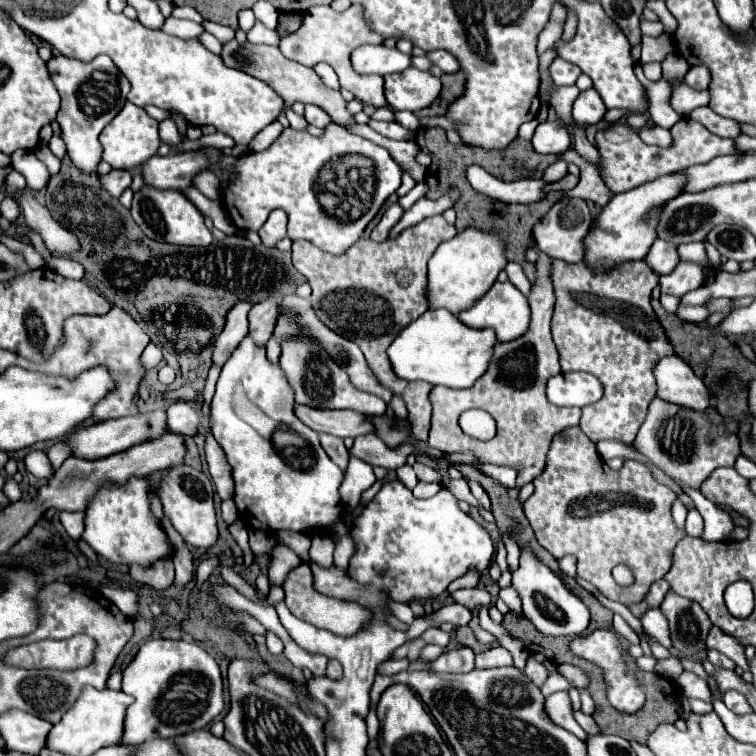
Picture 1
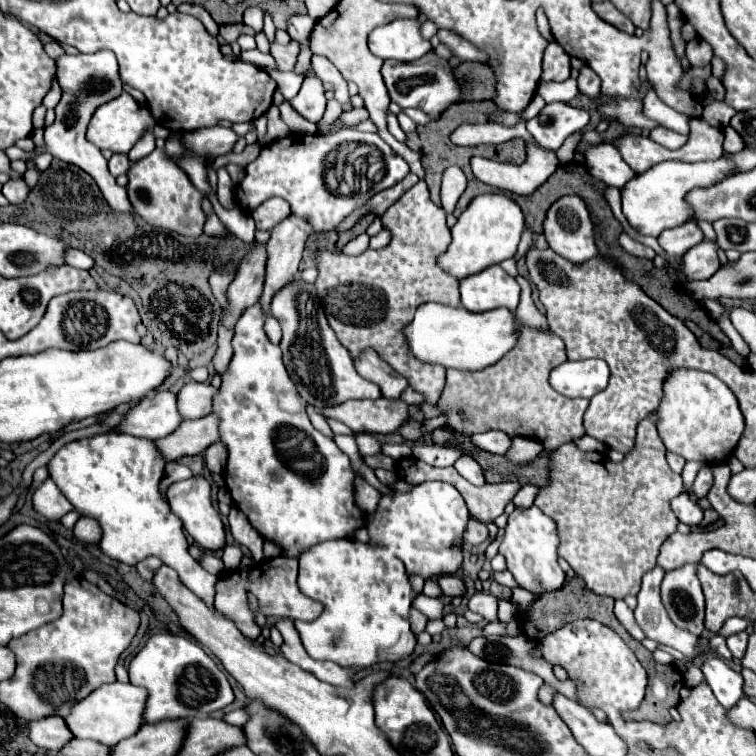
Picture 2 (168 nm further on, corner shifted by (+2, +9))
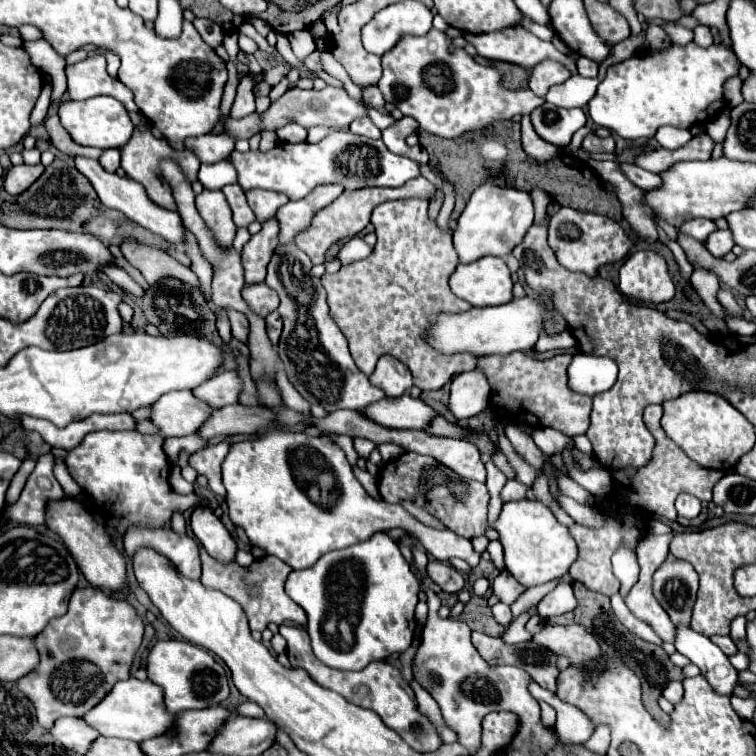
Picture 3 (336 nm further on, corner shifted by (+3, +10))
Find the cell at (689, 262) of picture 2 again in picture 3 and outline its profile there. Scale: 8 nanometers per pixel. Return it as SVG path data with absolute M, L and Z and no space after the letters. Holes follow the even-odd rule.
M717 230L717 232L713 232L713 234L707 238L705 246L707 246L707 250L709 250L715 258L723 258L723 256L725 256L727 252L731 252L731 248L735 246L731 230Z

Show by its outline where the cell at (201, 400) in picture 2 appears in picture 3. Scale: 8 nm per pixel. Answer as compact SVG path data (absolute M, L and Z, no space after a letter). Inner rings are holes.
M229 370L197 386L193 394L213 408L223 408L227 404L237 404L241 390L243 390L243 382L239 374L235 370Z

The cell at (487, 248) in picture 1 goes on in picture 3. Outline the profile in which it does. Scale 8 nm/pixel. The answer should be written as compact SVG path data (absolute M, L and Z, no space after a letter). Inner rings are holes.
M491 182L481 184L467 202L467 208L459 216L457 228L453 232L453 244L459 254L459 262L469 264L479 260L481 256L507 256L527 234L529 226L533 224L533 202L531 194L509 188L509 186L495 186Z

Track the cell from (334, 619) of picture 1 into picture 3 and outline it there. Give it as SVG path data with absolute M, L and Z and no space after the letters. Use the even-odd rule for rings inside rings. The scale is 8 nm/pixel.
M199 546L199 556L201 556L201 582L209 588L215 588L219 592L223 592L225 596L233 598L235 602L241 604L241 608L245 610L247 618L249 618L249 628L251 630L259 630L263 632L267 628L269 622L275 624L283 624L285 620L295 622L295 624L305 624L307 616L301 610L301 606L297 606L283 590L285 578L291 572L291 566L287 566L285 562L281 562L277 556L265 556L261 560L255 560L249 568L247 568L247 576L241 580L241 566L239 564L219 564L213 562L213 558L209 558L209 554Z

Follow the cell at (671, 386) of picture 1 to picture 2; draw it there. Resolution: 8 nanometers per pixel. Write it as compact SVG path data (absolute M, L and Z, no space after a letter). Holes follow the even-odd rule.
M686 367L670 371L662 391L658 433L666 449L682 455L686 461L706 461L708 465L724 461L744 431L744 417L734 393L714 375Z

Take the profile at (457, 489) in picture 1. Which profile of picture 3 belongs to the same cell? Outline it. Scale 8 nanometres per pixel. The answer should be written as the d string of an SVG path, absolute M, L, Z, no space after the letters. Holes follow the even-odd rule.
M403 452L397 460L387 462L381 472L379 472L379 494L383 496L385 502L397 504L403 500L417 500L417 492L421 490L425 500L429 498L431 504L435 504L437 510L437 520L451 532L463 536L463 538L473 538L473 536L483 536L485 524L487 524L487 504L489 504L489 492L485 484L467 480L459 474L455 474L451 468L443 466L431 456L421 456L415 452Z

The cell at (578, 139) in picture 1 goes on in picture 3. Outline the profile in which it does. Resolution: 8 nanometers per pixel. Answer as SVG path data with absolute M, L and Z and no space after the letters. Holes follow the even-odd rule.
M621 164L621 170L625 172L625 176L633 184L637 184L643 190L655 190L657 186L661 186L661 176L659 174L653 174L649 170L643 170L643 168L635 166L635 164Z

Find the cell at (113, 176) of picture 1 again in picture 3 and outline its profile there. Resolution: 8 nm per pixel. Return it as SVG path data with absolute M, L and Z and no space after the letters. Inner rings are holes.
M117 148L103 150L103 154L99 156L99 164L101 164L107 172L115 172L115 170L119 168L119 150L117 150Z

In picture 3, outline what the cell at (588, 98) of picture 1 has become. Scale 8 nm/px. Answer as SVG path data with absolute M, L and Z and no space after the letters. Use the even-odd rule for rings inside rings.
M579 56L577 58L577 70L581 76L587 76L587 78L595 78L597 76L597 68L599 64L591 58L585 58L585 56Z

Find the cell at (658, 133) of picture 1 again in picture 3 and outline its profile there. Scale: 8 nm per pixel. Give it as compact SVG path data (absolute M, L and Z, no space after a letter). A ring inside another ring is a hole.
M661 126L655 134L655 140L659 142L659 146L663 148L681 148L691 140L691 132L689 130L681 130L681 128L673 128L673 126Z

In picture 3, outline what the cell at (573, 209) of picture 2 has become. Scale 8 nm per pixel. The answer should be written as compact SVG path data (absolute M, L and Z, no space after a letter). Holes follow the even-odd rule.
M561 206L559 212L551 216L549 222L549 246L557 254L557 262L563 268L595 276L601 266L623 260L629 254L633 242L615 220L609 220L599 214L573 210L569 206Z

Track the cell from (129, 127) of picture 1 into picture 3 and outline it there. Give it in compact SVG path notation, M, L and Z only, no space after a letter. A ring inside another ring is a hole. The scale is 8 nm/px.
M97 96L97 98L83 100L83 102L75 102L75 100L61 102L59 118L61 118L61 126L67 130L71 140L81 146L95 146L95 148L103 148L103 150L121 148L123 142L133 132L133 122L131 122L125 106L121 106L121 102L117 102L111 96Z

